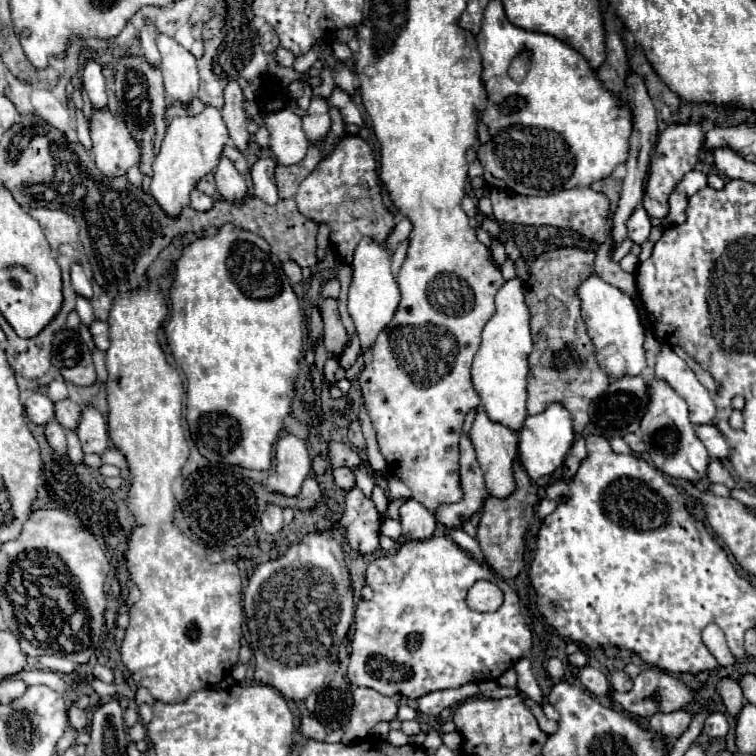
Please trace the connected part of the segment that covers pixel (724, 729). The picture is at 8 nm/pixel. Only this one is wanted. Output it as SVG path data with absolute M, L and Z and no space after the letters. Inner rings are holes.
M713 712L713 714L709 714L707 720L705 720L705 726L703 726L703 732L709 734L711 738L721 738L721 736L725 736L725 734L729 732L725 714L721 714L721 712Z

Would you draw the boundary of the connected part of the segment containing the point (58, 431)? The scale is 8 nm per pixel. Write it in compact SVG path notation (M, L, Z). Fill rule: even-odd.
M51 420L51 422L45 426L45 436L47 436L47 442L51 444L51 448L53 448L57 454L67 454L65 430L63 430L63 426L61 426L57 420Z

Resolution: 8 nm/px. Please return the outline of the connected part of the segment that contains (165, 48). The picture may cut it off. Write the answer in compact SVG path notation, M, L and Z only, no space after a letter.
M167 34L157 36L157 46L161 52L159 68L163 72L165 90L173 100L185 104L195 96L199 86L195 56Z

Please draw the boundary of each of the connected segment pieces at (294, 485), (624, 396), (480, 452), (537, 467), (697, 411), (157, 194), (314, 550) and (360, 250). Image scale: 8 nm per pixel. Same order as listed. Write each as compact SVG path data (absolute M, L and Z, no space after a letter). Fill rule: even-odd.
M283 434L275 444L275 468L269 472L267 488L287 496L297 496L301 482L311 474L311 460L301 438Z
M623 376L613 380L607 390L591 404L591 424L595 426L597 434L605 438L615 438L615 436L625 436L629 432L639 430L639 422L645 414L645 402L649 396L645 394L645 380L641 376Z
M483 408L477 410L477 416L475 416L475 422L471 426L471 432L469 432L469 438L473 442L473 448L477 452L477 462L485 474L485 486L487 486L487 492L497 496L497 498L505 498L513 492L513 470L511 470L511 464L513 460L517 458L517 434L513 430L509 430L507 426L499 424L499 422L491 422L489 416L485 414Z
M553 404L537 416L527 416L519 432L519 460L525 472L529 474L529 478L535 482L541 476L551 476L563 464L565 454L573 444L573 438L575 434L573 434L569 412L561 404Z
M663 346L663 350L657 354L655 374L665 378L673 386L673 390L677 390L677 394L687 402L689 418L695 426L709 424L715 418L715 404L707 388L669 346Z
M205 106L199 116L177 116L167 124L167 136L153 162L151 182L151 194L167 214L179 214L181 208L189 204L189 192L195 188L199 178L215 170L217 158L221 158L227 140L227 126L221 118L221 110L215 106Z
M351 488L345 496L345 512L341 520L329 530L315 530L301 538L301 542L291 544L283 556L269 560L255 568L249 584L243 592L243 608L247 616L247 628L251 632L251 648L257 658L255 680L277 688L287 700L305 700L311 692L317 692L329 674L337 668L339 648L353 624L353 590L351 582L345 582L345 554L343 542L349 542L353 550L361 556L379 550L381 516L371 498L367 498L359 488Z
M363 238L353 254L351 268L353 268L353 276L351 276L351 286L349 286L347 308L349 308L349 314L355 322L361 346L373 346L377 334L393 318L393 314L397 310L397 302L399 302L397 282L391 272L391 258L389 258L385 246L377 244L371 238Z

